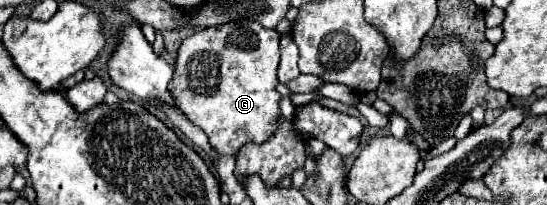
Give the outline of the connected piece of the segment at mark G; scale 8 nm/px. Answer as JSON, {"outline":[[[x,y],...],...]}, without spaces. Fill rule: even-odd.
{"outline":[[[237,21],[201,29],[181,43],[171,87],[173,97],[189,121],[207,133],[211,147],[221,155],[237,155],[245,143],[265,143],[277,131],[281,117],[281,93],[275,89],[279,83],[279,39],[281,35],[275,29],[265,29],[257,21]]]}

